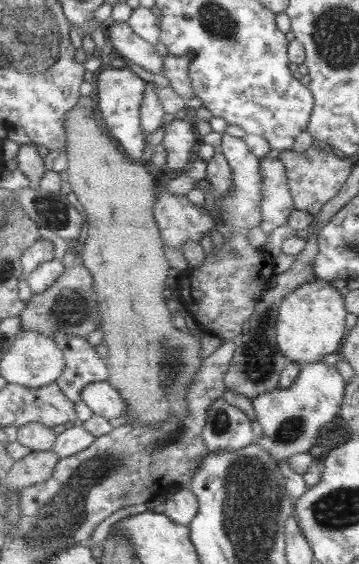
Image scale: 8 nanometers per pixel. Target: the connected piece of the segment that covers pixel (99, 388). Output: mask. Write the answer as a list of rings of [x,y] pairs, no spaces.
[[[108,381],[89,384],[82,392],[82,401],[92,410],[92,414],[107,419],[129,416],[125,398]]]

